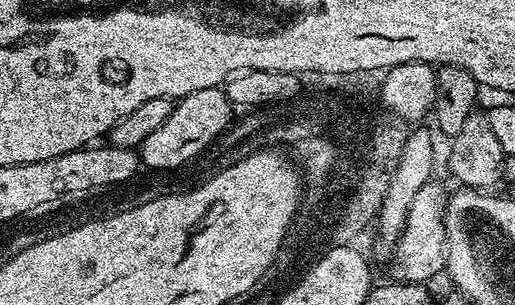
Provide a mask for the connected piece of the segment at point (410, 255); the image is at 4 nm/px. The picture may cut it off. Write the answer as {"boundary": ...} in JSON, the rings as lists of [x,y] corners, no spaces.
{"boundary":[[[431,181],[422,185],[418,195],[410,205],[408,219],[405,221],[400,238],[394,244],[396,260],[392,263],[393,280],[402,283],[427,284],[436,274],[446,267],[446,237],[444,236],[444,207],[448,203],[449,192],[442,184]]]}

